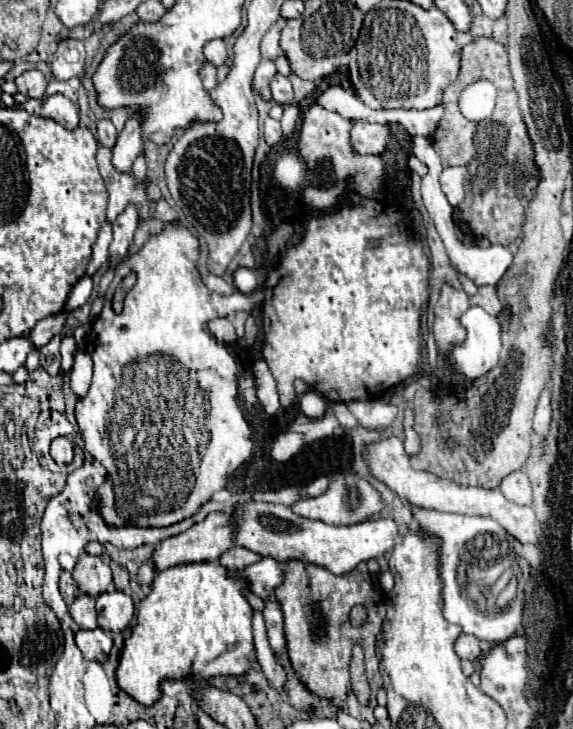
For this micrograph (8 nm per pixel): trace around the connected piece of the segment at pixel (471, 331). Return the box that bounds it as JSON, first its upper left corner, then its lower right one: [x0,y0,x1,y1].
[452,316,502,380]

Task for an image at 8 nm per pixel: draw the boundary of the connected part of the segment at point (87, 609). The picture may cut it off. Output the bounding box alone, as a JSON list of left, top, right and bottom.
[70,594,96,630]

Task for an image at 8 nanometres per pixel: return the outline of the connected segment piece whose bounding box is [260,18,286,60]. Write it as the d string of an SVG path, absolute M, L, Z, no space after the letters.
M278 18L272 26L270 26L270 30L266 32L266 36L262 38L262 44L260 44L260 52L262 52L262 56L264 58L278 58L278 56L282 56L284 52L282 52L282 48L280 48L280 44L278 44L278 38L280 38L280 30L284 28L284 24L286 24L286 20L284 18Z

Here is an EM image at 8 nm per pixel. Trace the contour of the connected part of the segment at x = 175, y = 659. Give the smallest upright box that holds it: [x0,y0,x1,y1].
[116,562,254,706]

